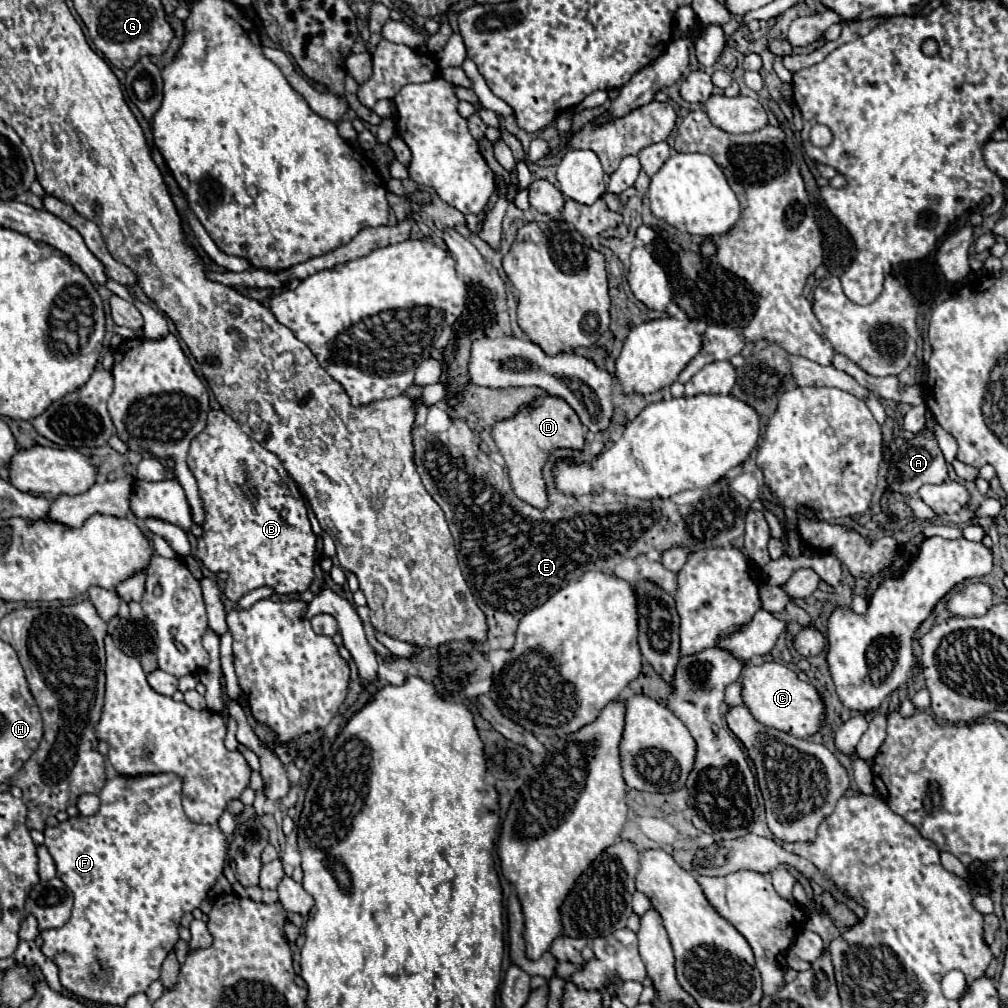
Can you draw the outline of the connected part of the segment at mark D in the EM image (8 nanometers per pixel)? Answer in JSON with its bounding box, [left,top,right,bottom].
[491,396,585,508]

